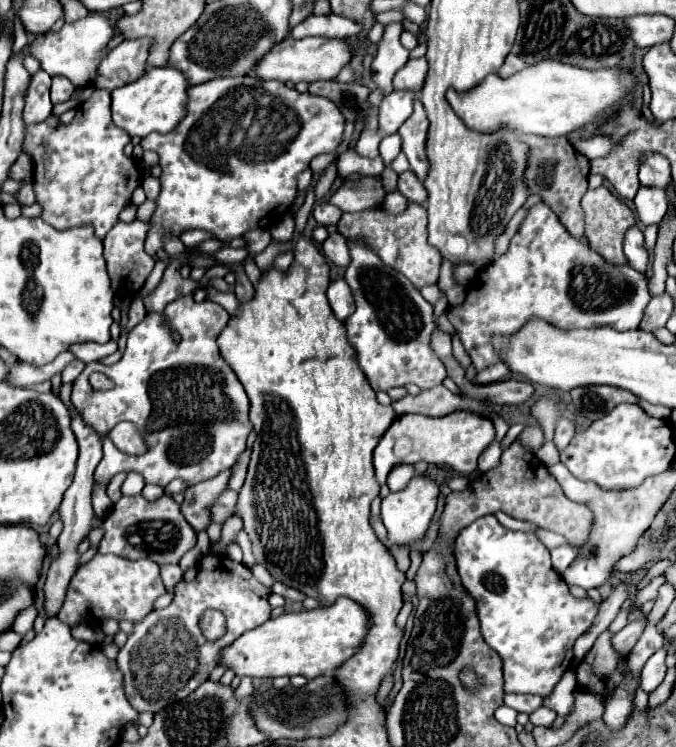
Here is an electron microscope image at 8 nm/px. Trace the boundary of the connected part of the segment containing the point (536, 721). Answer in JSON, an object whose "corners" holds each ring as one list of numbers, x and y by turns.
{"corners":[[540,706,538,710,534,710,534,712,530,714,530,722,532,722,534,726,552,726,554,718,556,718,556,714,554,714,552,710,544,708,544,706]]}

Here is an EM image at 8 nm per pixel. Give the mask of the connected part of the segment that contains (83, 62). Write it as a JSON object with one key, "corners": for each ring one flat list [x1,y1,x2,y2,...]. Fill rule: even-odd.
{"corners":[[88,14,82,20,76,20,72,24,64,24,60,28,60,32,46,32,42,36,36,36,30,42,30,56,34,56,40,62,40,68,44,72,48,72,50,76,66,76,68,80,72,80,72,84,76,88,86,88,94,84,96,78,96,66,100,64,102,56,104,56,104,48,110,42,110,38,116,34,116,26,110,18,102,16,102,14]]}

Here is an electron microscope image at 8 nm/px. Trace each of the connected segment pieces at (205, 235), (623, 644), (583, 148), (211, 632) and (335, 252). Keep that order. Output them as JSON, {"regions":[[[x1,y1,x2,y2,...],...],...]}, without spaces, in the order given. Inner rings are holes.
{"regions":[[[184,230,182,234,180,234,180,240,184,242,184,246,186,248,194,248,196,244,200,244,200,242,204,242,204,240,210,240,210,238,216,238,214,234,210,234,208,230]],[[640,616,640,618,628,622,618,634,612,636,612,646,620,654,620,658,626,658,626,654,634,648,640,634,644,632,644,628,646,628,646,616]],[[592,136,592,138,580,138,580,140,574,140,572,146,584,154,588,160,592,158,600,158,600,156,606,156,610,152,610,140,604,138,604,136]],[[208,610,208,612,202,616,202,620,200,620,200,628,202,628,202,634,204,634,206,638,220,638,220,636,226,632,224,614]],[[340,232,328,234,328,238,322,244,322,252,328,260,332,260,338,266,348,266,350,262,350,254,346,248,346,238]]]}

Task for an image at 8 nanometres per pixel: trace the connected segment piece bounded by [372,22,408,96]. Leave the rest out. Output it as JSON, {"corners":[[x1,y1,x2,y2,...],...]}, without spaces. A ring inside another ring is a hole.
{"corners":[[394,22,384,28,384,38,378,46,378,52,372,60,372,82,378,90,382,90,382,96,392,92,392,76,396,70,404,66,408,60,408,50,400,44,402,24]]}

